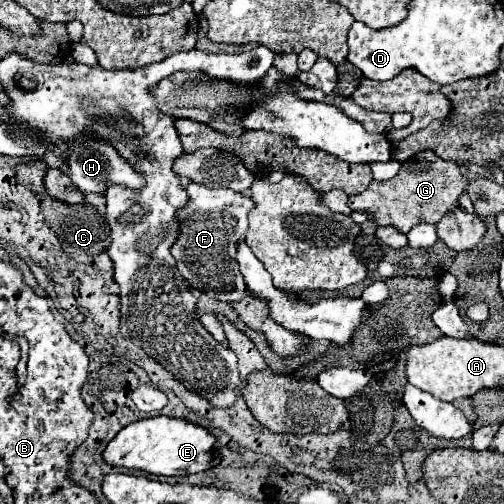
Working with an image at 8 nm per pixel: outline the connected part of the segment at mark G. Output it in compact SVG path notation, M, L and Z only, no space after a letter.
M421 151L403 163L397 177L389 181L373 181L363 193L349 197L351 211L367 211L377 225L393 225L401 233L419 223L437 223L447 211L457 207L457 197L467 187L467 177L459 173L459 165L443 161L433 151Z

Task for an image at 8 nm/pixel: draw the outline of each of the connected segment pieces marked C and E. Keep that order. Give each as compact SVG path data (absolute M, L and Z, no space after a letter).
M45 195L41 199L41 211L47 219L47 225L59 237L63 251L67 251L67 255L71 255L77 263L93 263L95 257L107 249L107 223L93 205L69 205Z
M157 415L123 427L107 445L103 459L109 465L141 469L151 475L193 475L219 465L221 459L217 457L215 441L217 439L201 425L177 417Z

